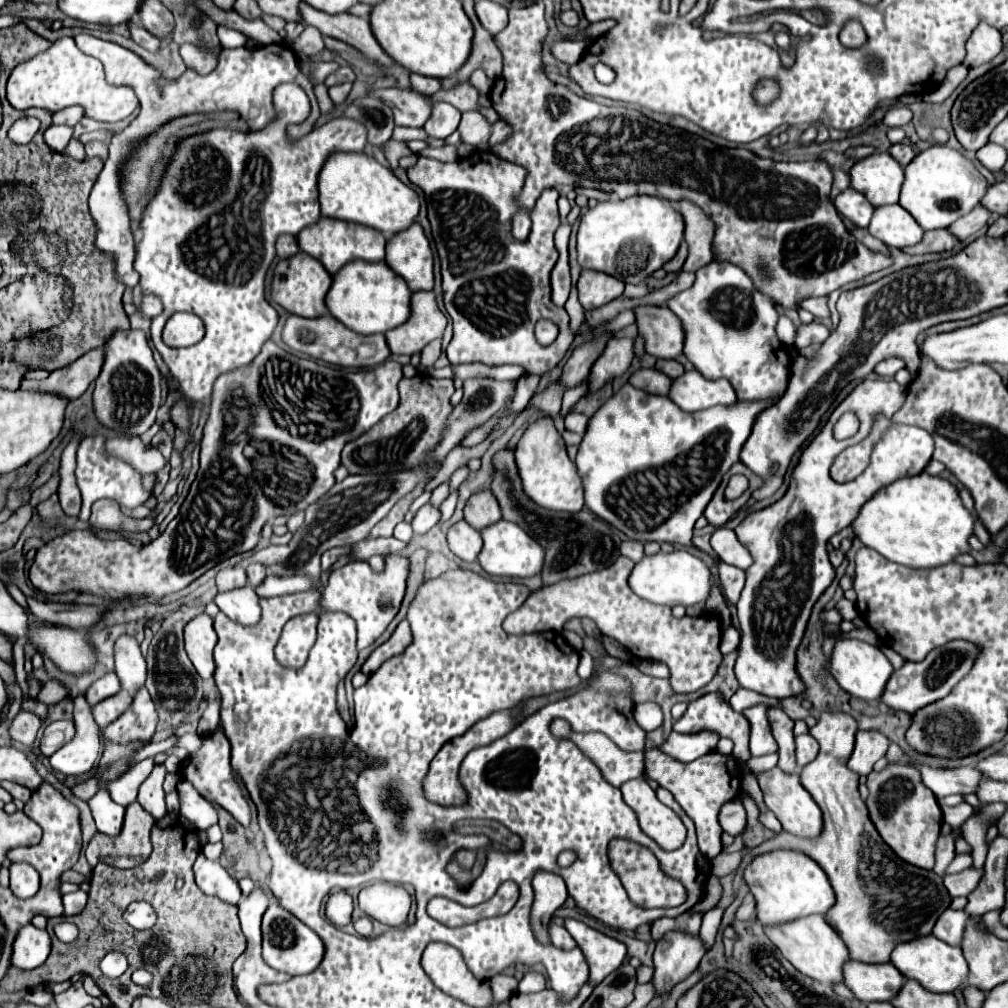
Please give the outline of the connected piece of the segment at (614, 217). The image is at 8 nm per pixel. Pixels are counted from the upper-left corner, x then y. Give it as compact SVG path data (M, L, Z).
M636 195L630 199L616 199L616 201L602 201L596 207L590 207L580 217L580 229L578 229L578 265L582 269L592 271L604 271L608 275L614 275L616 279L624 283L642 283L646 281L656 269L660 269L666 261L670 261L684 237L684 219L680 213L674 211L670 201L650 197L650 195Z

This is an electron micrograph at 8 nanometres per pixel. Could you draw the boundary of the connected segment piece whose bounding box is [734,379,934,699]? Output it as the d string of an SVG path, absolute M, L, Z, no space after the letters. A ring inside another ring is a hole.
M864 379L834 409L834 413L830 415L830 419L824 425L824 429L804 449L804 453L800 457L800 463L796 465L794 473L792 473L792 483L790 483L790 489L786 491L786 495L778 503L770 505L768 509L750 513L736 527L736 535L740 537L740 541L748 547L748 551L754 557L752 567L746 569L746 585L744 585L740 601L736 605L738 607L740 629L742 629L742 643L738 647L738 659L736 659L734 671L736 671L736 677L738 677L738 681L740 681L740 685L744 689L752 689L756 693L762 693L762 695L774 697L774 699L784 699L784 697L804 689L804 683L800 681L800 677L796 677L796 669L794 669L796 645L800 645L800 641L802 641L802 635L804 635L804 629L806 629L812 605L816 603L816 599L826 591L826 587L834 579L834 567L830 565L828 551L826 551L828 539L834 533L838 533L840 529L848 527L854 521L854 517L858 517L858 511L864 505L864 501L872 499L876 491L880 491L882 487L894 483L896 479L918 475L928 465L928 461L932 457L932 451L934 451L932 437L924 429L914 427L914 425L890 425L888 431L886 431L886 439L882 439L882 443L874 445L874 451L870 455L870 465L866 467L866 471L860 477L856 477L854 481L850 481L846 485L834 483L832 477L830 477L830 465L832 465L834 457L842 449L860 443L868 435L868 431L872 427L872 417L876 413L884 413L886 417L892 417L900 409L900 405L904 403L904 397L906 397L906 387L898 385L894 379L874 379L874 381L872 379ZM848 411L858 415L860 429L858 429L858 433L852 439L838 441L838 439L834 439L832 429L834 429L836 421L844 413L848 413Z

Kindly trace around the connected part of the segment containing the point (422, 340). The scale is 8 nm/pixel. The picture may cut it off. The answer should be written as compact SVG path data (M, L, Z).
M420 291L412 295L410 319L386 333L392 355L420 353L430 341L440 339L446 329L446 315L438 309L432 291Z

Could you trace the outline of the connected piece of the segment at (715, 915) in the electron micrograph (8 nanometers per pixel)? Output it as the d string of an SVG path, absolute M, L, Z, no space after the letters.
M712 907L710 911L704 913L704 921L702 921L702 927L700 927L700 937L704 937L708 947L714 945L714 937L716 937L720 919L722 919L722 911L724 911L722 907Z

